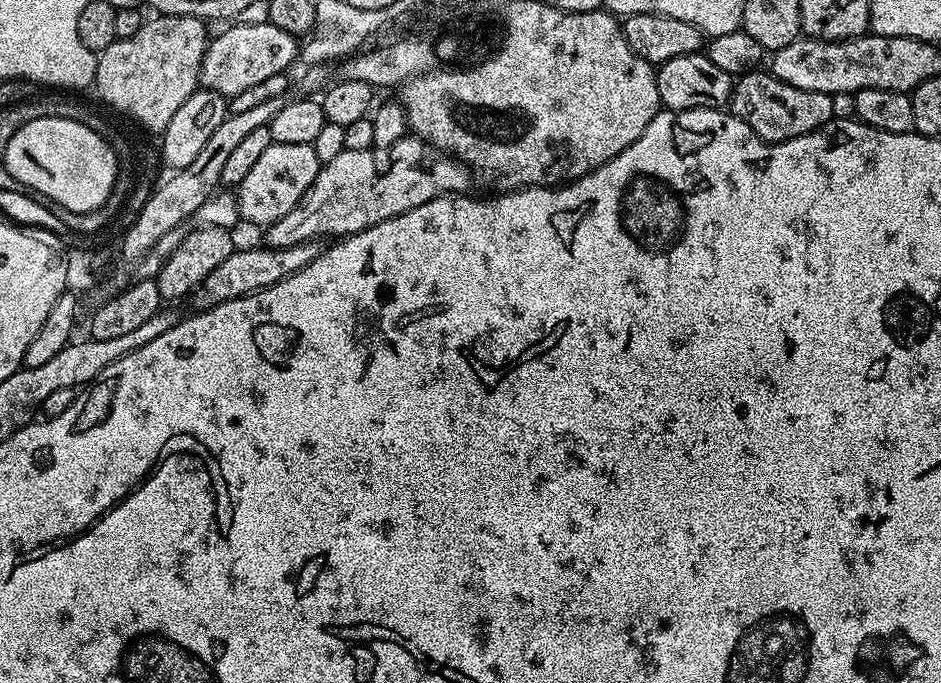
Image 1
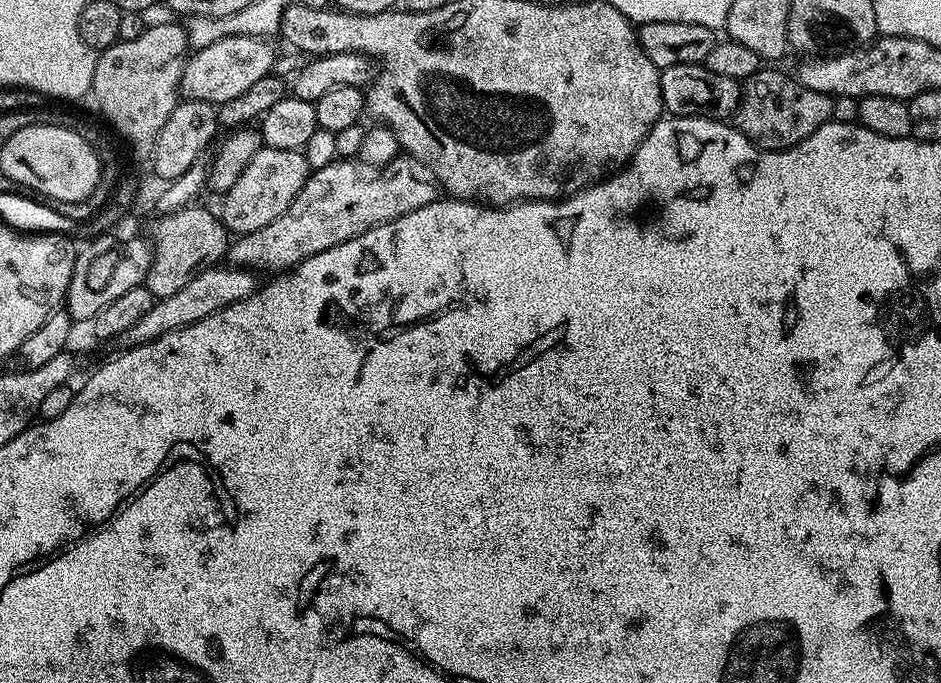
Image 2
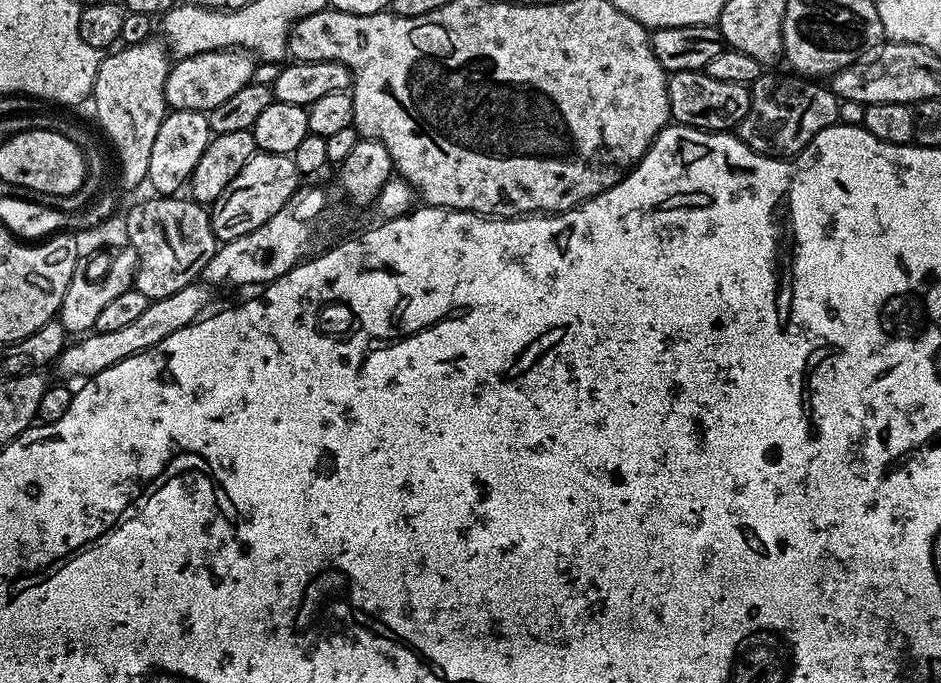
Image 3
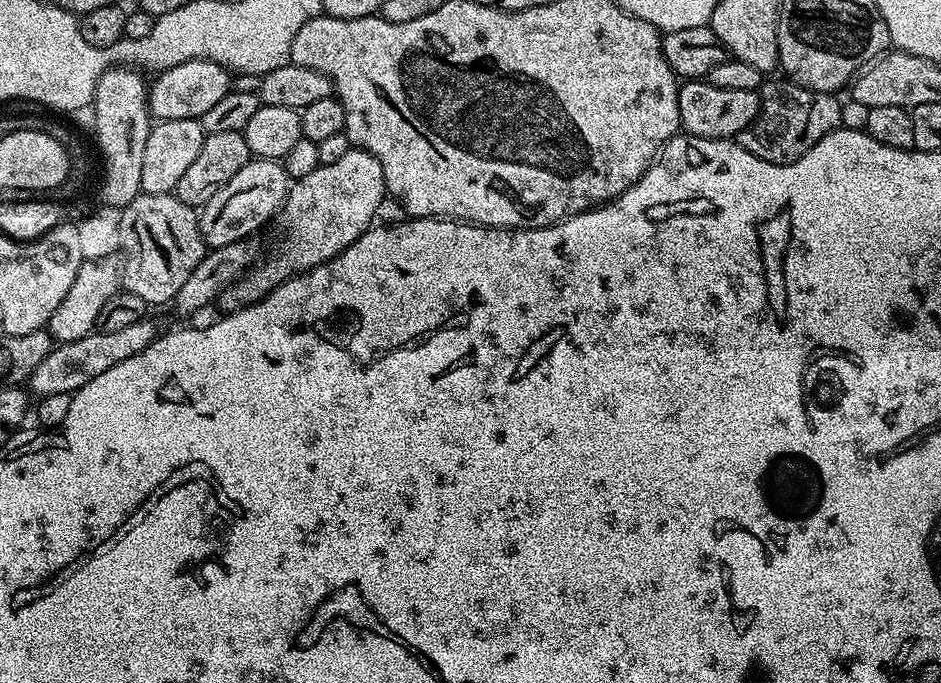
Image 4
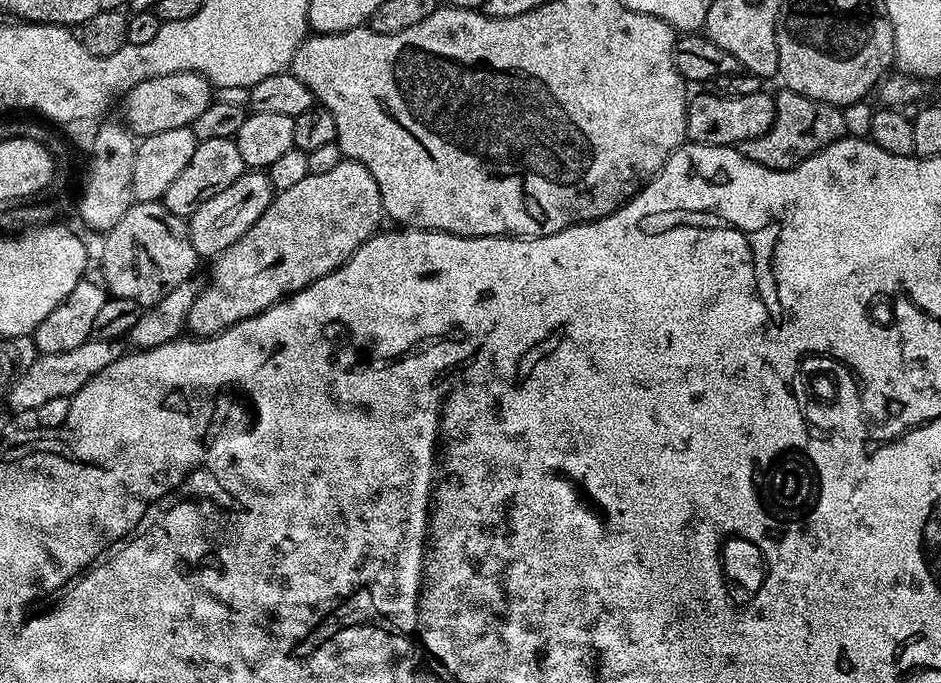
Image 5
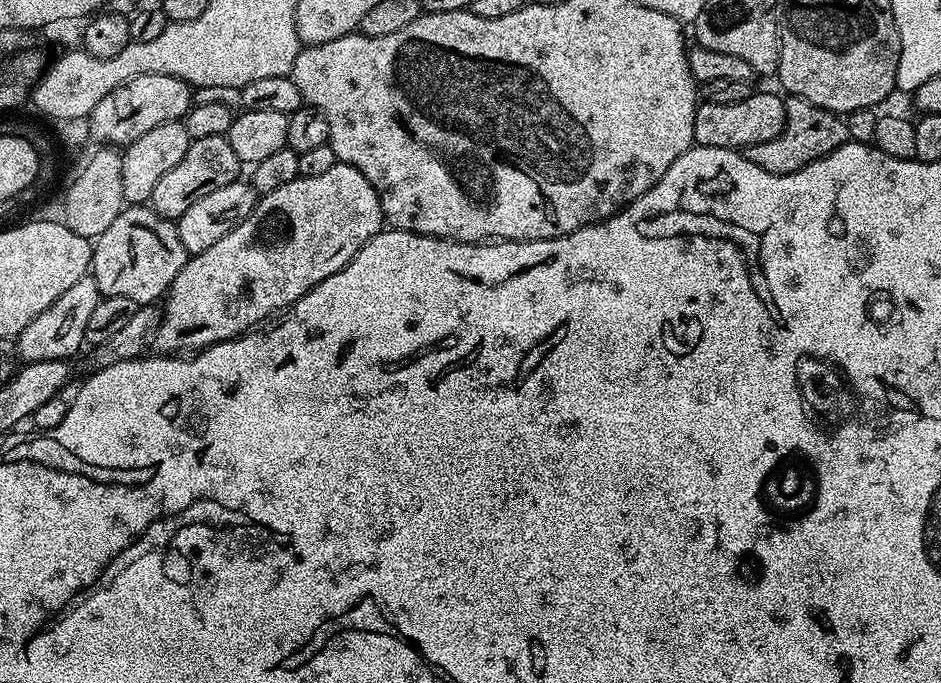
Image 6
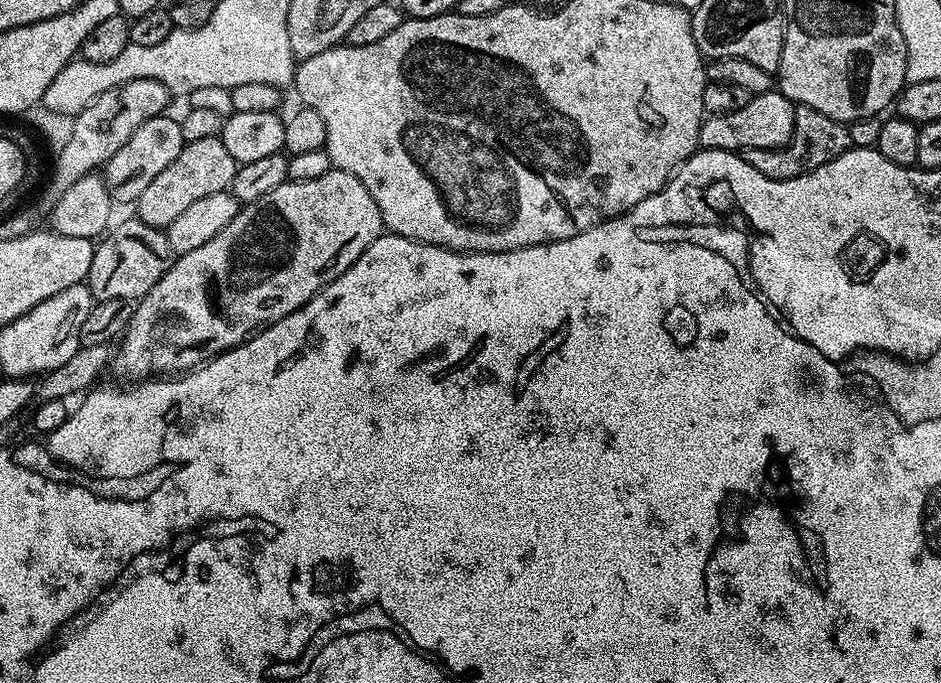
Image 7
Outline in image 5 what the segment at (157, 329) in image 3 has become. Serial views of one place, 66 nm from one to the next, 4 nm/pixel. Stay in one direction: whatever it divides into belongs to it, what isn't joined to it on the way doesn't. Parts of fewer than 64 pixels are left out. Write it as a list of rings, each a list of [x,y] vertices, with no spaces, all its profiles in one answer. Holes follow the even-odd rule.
[[[89,338],[82,342],[82,346],[74,346],[74,350],[37,355],[34,366],[30,366],[30,370],[26,370],[26,374],[18,377],[8,389],[6,399],[8,399],[9,406],[7,405],[7,407],[13,413],[16,411],[32,414],[35,413],[38,406],[51,402],[53,398],[63,396],[70,398],[78,390],[82,390],[82,386],[86,386],[86,382],[90,382],[90,378],[94,378],[94,374],[106,370],[106,366],[110,366],[110,362],[114,362],[122,355],[120,346],[122,346],[120,340]]]

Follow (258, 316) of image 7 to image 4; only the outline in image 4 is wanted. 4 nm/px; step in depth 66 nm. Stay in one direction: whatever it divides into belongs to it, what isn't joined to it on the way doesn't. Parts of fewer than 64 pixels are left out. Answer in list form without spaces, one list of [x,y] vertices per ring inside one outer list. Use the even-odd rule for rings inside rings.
[[[349,147],[348,153],[333,164],[321,164],[310,170],[306,178],[295,181],[288,189],[288,198],[279,213],[284,237],[276,253],[248,269],[227,292],[223,293],[225,309],[235,310],[245,304],[257,304],[291,276],[309,272],[327,260],[333,260],[373,227],[376,211],[386,200],[382,162],[361,148]]]

